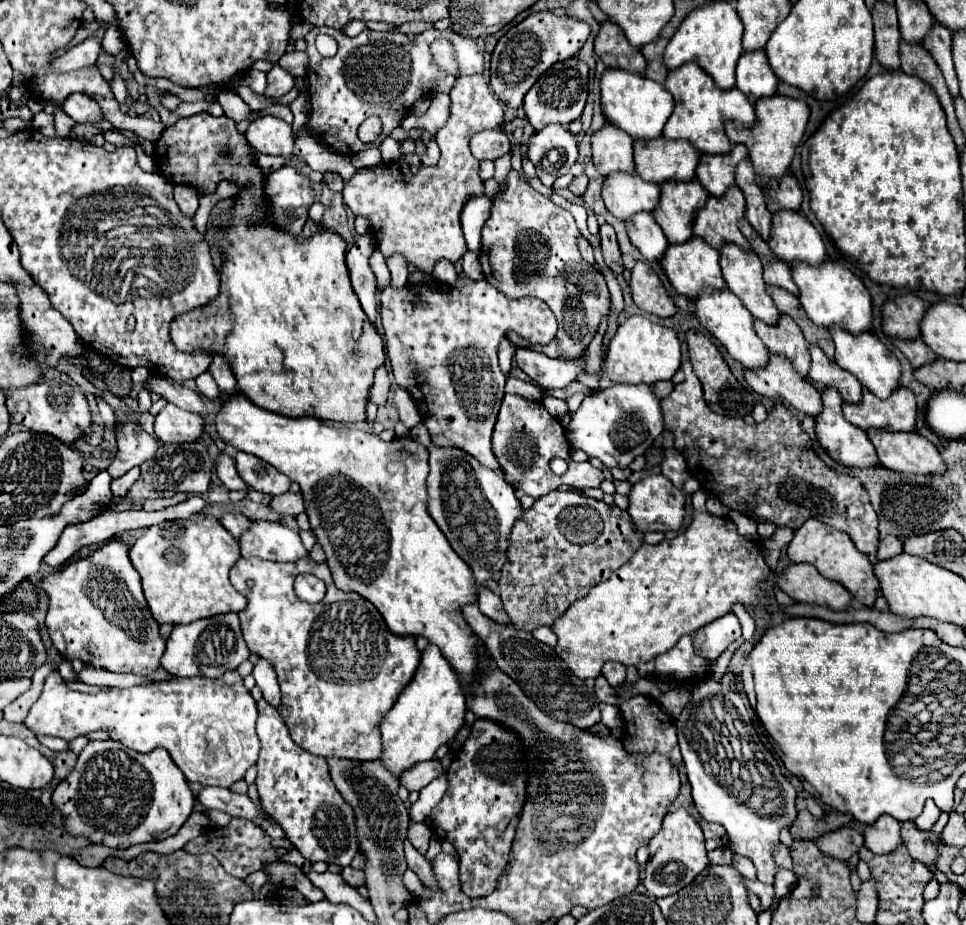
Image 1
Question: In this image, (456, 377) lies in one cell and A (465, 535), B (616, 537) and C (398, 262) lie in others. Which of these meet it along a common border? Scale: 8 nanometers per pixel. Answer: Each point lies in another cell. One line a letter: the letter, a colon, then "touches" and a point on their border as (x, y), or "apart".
A: touches (469, 454)
B: apart
C: touches (397, 287)

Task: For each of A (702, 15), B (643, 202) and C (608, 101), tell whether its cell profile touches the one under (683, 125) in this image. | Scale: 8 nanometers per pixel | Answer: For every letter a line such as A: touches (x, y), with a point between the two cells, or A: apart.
A: touches (705, 72)
B: apart
C: touches (673, 107)

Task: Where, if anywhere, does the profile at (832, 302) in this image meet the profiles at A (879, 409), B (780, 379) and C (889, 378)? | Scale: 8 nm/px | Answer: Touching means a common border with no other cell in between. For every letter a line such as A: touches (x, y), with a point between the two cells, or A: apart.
A: apart
B: apart
C: touches (848, 330)

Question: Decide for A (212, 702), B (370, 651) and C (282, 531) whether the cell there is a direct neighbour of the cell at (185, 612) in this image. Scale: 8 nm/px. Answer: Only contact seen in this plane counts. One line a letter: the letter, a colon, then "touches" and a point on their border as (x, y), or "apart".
A: apart
B: touches (235, 587)
C: touches (239, 548)

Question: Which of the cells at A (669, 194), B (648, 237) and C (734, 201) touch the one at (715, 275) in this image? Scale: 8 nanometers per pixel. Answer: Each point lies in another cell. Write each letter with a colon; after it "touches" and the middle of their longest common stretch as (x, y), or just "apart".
A: touches (682, 242)
B: touches (663, 254)
C: touches (706, 242)

